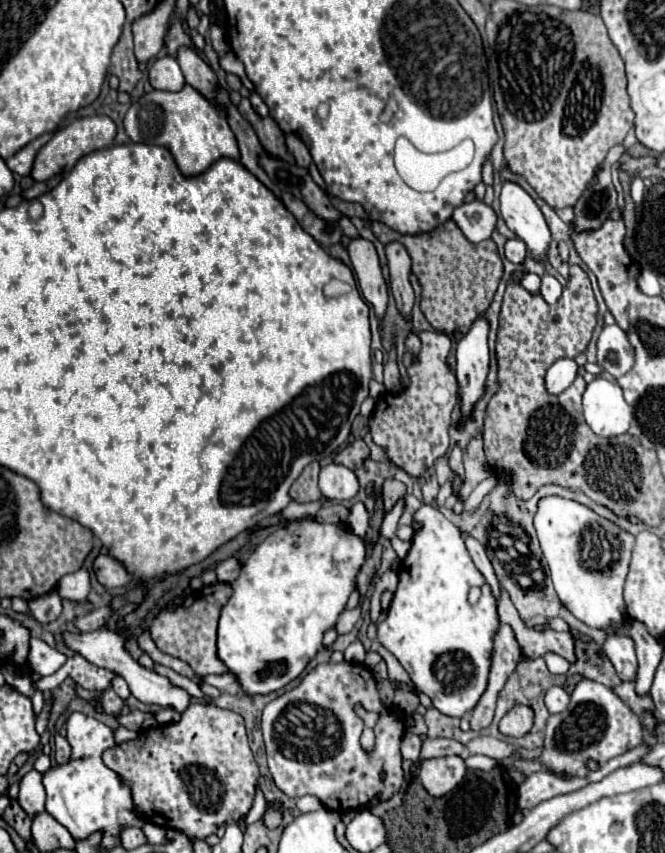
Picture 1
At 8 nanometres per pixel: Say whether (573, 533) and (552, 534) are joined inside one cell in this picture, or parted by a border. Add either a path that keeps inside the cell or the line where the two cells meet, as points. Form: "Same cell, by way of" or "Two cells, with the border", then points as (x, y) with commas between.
Same cell, by way of (561, 528)

